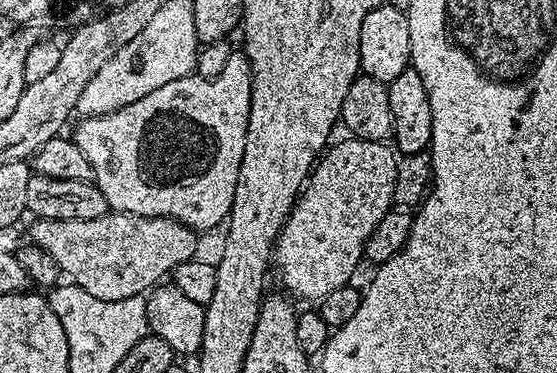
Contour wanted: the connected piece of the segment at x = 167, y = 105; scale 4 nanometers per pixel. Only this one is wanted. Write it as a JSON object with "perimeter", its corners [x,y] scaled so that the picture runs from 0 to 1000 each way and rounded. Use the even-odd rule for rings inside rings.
{"perimeter":[[[415,137],[409,169],[402,188],[388,198],[388,209],[375,214],[354,198],[343,198],[330,209],[316,209],[316,220],[300,220],[287,231],[287,241],[273,241],[273,252],[259,252],[251,273],[237,273],[237,284],[215,284],[215,295],[201,295],[194,306],[158,311],[142,319],[140,346],[129,354],[129,370],[136,391],[158,424],[169,469],[167,491],[174,493],[180,520],[194,542],[197,566],[221,568],[239,579],[300,579],[303,590],[320,590],[325,601],[336,601],[350,625],[363,627],[375,611],[404,603],[417,563],[417,531],[424,520],[424,477],[431,466],[431,434],[438,424],[438,370],[445,359],[445,306],[452,273],[452,209],[449,206],[449,169],[440,137]]]}

